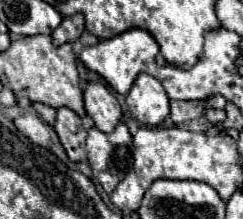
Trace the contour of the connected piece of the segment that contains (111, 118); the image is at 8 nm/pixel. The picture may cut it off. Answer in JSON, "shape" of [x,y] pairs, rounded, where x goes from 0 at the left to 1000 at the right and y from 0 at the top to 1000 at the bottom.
{"shape":[[[362,374],[346,411],[346,484],[395,584],[420,603],[461,603],[502,539],[502,502],[477,438],[444,411],[444,393],[412,374]]]}

